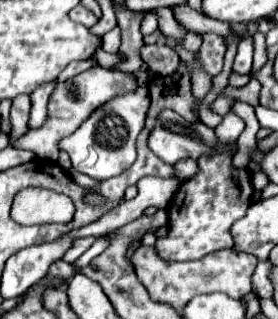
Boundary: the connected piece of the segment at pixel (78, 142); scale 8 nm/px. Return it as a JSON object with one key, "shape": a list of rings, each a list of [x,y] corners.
{"shape":[[[138,87],[132,93],[118,95],[106,105],[100,105],[72,135],[58,141],[58,149],[66,151],[76,171],[90,175],[92,179],[108,179],[126,171],[136,159],[136,137],[144,127],[144,119],[150,107],[148,87]]]}

